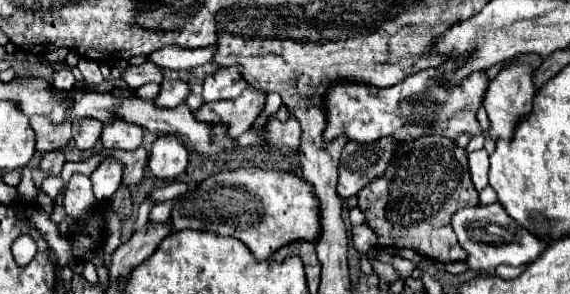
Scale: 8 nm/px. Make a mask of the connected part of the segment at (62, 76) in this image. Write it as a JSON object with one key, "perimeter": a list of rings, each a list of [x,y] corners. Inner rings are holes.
{"perimeter":[[[60,69],[54,73],[54,79],[52,79],[52,85],[56,89],[72,89],[72,85],[76,83],[74,75],[68,71],[68,69]]]}

